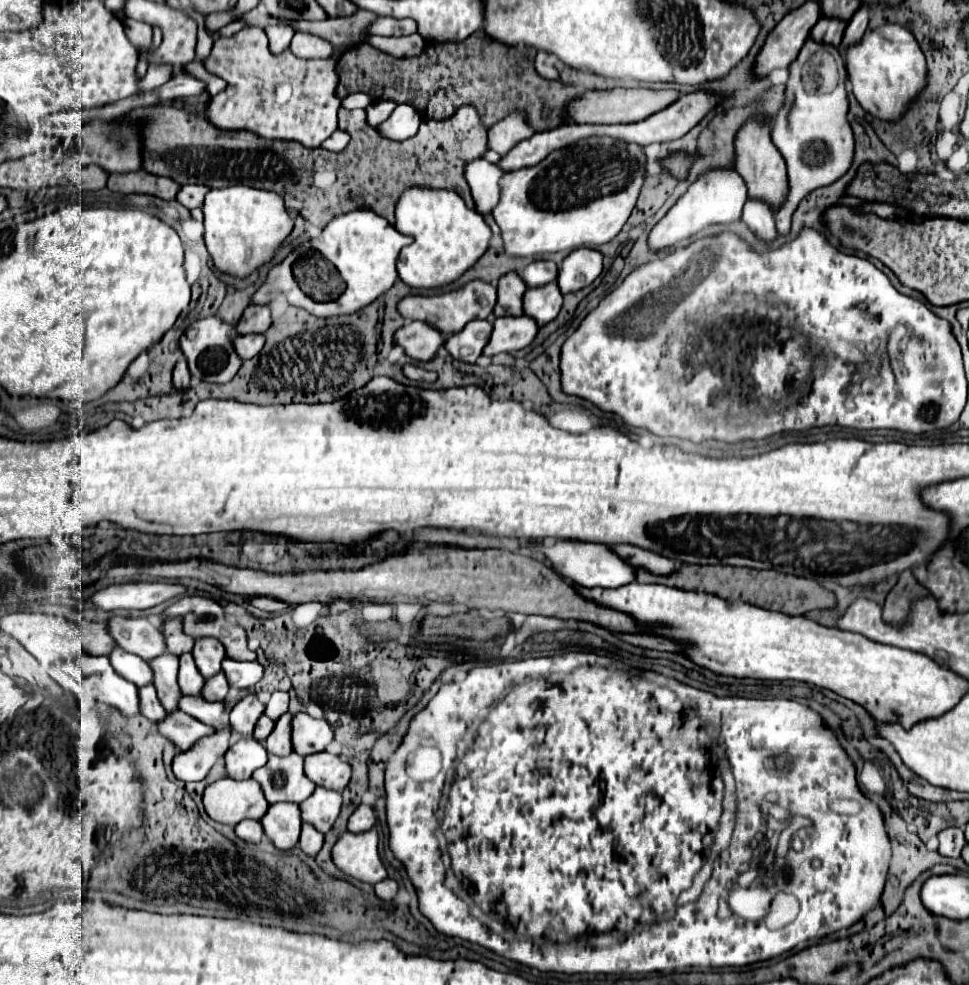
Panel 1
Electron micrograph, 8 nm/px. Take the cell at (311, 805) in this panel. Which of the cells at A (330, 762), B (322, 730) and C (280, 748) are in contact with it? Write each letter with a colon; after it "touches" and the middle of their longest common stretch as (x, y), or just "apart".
A: touches (329, 788)
B: apart
C: apart

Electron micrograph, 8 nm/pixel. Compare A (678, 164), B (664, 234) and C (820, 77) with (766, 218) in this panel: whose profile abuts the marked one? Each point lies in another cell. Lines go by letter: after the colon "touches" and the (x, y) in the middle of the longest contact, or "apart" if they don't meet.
A: apart
B: touches (743, 206)
C: touches (775, 222)

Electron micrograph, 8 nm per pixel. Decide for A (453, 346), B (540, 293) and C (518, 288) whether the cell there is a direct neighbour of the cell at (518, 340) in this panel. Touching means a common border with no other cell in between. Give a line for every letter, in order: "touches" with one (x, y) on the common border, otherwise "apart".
A: touches (489, 336)
B: touches (532, 318)
C: touches (508, 315)

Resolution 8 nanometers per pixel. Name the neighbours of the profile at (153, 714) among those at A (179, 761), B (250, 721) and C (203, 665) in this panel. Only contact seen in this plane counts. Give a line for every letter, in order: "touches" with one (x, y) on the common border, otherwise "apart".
A: apart
B: apart
C: apart

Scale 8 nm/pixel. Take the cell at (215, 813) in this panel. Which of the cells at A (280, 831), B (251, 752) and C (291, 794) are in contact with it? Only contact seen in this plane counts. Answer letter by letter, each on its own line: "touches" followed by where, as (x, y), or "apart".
A: touches (265, 813)
B: touches (238, 780)
C: touches (261, 790)

